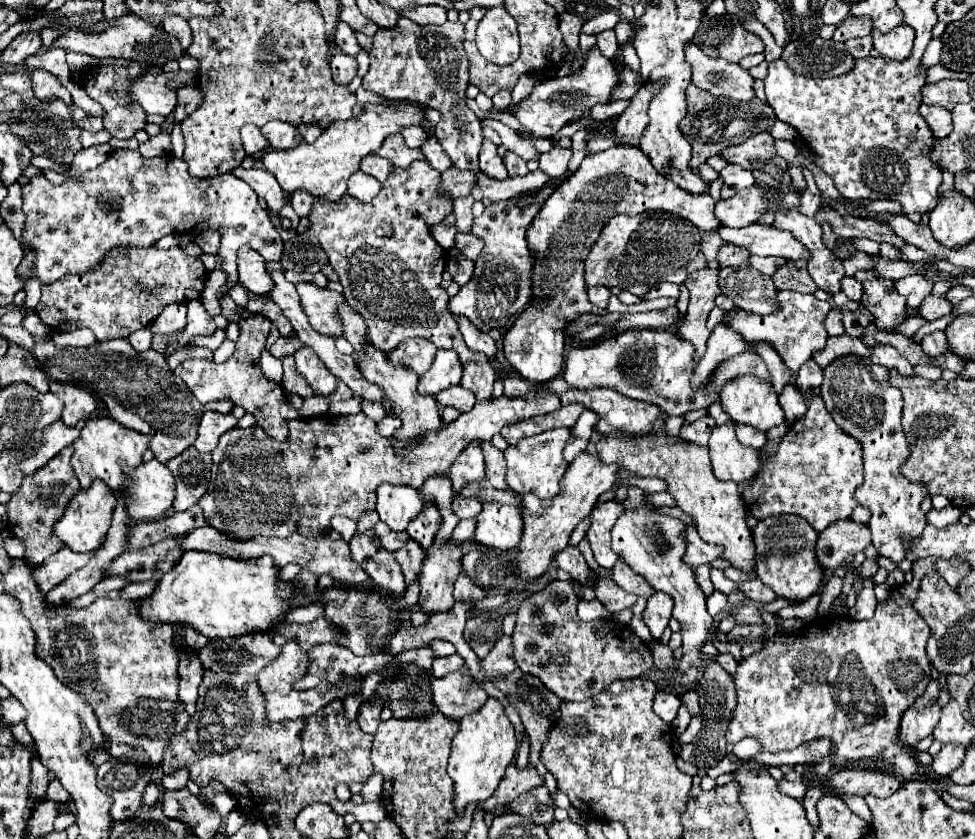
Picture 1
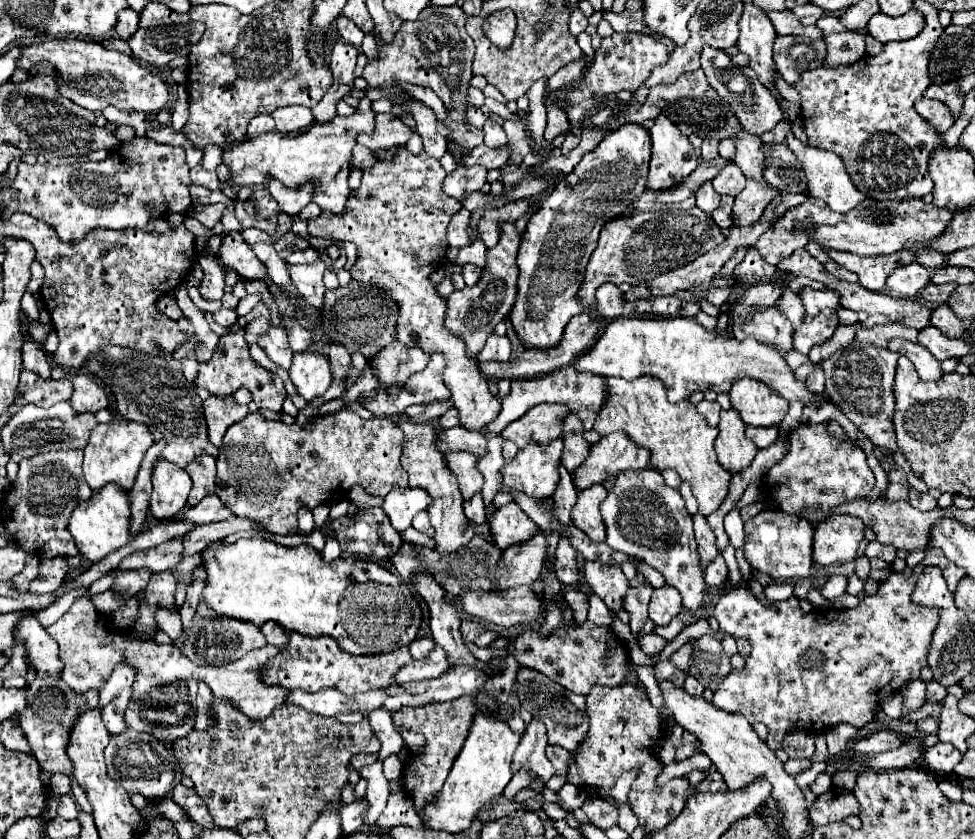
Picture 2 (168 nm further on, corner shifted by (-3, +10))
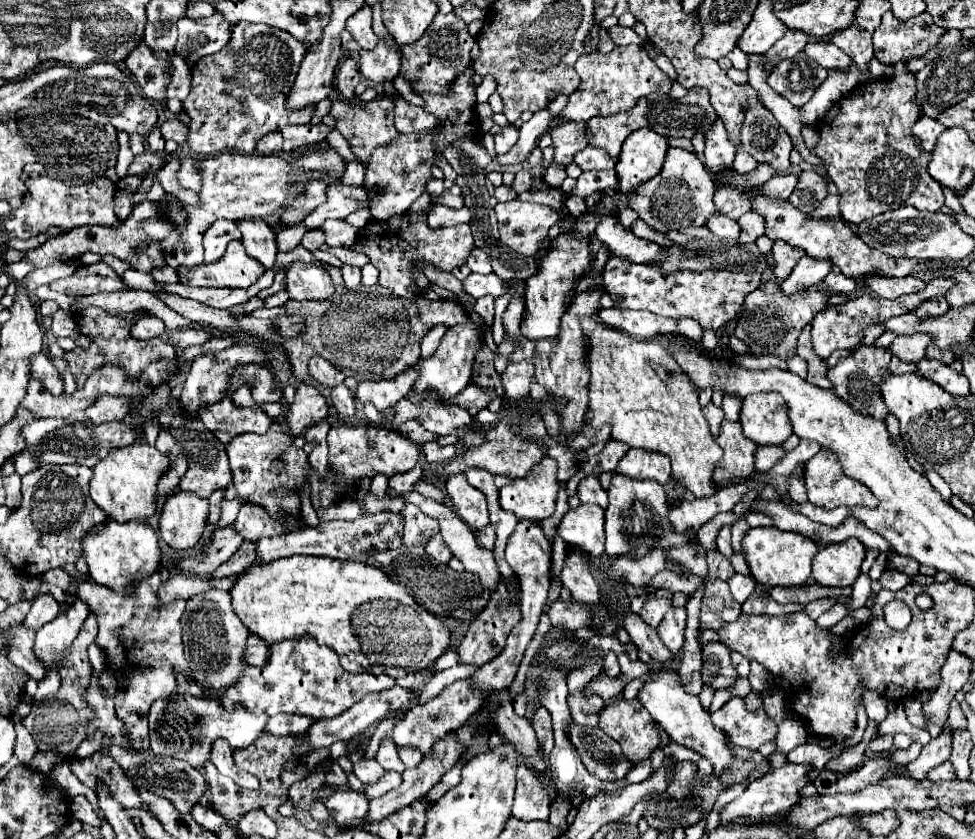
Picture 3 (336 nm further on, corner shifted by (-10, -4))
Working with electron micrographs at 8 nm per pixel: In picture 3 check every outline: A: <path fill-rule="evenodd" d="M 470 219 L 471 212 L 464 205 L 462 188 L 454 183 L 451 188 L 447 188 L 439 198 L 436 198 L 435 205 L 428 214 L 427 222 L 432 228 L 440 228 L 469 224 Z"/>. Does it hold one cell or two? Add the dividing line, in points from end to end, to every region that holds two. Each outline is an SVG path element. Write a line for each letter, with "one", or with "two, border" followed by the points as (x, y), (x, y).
A: two, border (435, 205), (439, 203), (452, 208), (459, 208), (464, 205)

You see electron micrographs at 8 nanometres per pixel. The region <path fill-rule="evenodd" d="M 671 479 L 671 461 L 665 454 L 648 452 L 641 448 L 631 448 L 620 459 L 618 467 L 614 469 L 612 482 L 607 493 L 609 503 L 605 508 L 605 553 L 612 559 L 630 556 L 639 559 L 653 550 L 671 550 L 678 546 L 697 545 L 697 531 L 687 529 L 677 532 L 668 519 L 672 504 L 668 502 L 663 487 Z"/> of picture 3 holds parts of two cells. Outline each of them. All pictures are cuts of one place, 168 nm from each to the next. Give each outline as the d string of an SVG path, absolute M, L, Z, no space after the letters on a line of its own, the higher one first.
M630 447L620 459L614 473L635 480L649 480L664 485L671 479L671 461L670 458L665 457L665 454Z
M613 473L610 487L607 493L609 503L605 508L605 553L612 559L630 556L631 559L639 559L653 550L671 550L678 546L697 545L697 531L687 529L677 532L668 519L672 504L668 502L663 485L649 480L635 480L620 474Z

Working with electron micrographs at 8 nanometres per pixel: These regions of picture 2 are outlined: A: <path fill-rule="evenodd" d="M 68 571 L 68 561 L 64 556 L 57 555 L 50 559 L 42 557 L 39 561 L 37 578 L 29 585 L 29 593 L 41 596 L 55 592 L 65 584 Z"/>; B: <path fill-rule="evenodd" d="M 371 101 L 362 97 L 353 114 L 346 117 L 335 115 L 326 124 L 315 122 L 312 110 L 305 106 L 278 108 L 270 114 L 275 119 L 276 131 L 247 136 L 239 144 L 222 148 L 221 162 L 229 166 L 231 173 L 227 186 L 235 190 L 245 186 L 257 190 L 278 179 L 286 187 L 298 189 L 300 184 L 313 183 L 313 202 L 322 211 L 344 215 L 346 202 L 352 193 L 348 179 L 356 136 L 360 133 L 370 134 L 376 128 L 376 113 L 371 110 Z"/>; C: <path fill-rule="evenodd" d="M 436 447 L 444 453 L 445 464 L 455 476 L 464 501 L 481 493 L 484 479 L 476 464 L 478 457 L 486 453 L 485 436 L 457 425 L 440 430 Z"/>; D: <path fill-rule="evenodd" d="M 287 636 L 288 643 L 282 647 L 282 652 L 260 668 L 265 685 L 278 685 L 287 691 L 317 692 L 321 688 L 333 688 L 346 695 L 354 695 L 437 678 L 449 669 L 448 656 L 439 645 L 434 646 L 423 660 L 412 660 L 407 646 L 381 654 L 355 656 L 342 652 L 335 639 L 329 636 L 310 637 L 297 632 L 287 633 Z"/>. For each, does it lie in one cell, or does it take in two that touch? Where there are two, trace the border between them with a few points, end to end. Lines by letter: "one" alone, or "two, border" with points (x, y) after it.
A: one
B: two, border (315, 122), (300, 131), (287, 134), (276, 131)
C: two, border (444, 453), (446, 451), (469, 451), (478, 456)
D: two, border (412, 660), (406, 663), (392, 677), (394, 684)

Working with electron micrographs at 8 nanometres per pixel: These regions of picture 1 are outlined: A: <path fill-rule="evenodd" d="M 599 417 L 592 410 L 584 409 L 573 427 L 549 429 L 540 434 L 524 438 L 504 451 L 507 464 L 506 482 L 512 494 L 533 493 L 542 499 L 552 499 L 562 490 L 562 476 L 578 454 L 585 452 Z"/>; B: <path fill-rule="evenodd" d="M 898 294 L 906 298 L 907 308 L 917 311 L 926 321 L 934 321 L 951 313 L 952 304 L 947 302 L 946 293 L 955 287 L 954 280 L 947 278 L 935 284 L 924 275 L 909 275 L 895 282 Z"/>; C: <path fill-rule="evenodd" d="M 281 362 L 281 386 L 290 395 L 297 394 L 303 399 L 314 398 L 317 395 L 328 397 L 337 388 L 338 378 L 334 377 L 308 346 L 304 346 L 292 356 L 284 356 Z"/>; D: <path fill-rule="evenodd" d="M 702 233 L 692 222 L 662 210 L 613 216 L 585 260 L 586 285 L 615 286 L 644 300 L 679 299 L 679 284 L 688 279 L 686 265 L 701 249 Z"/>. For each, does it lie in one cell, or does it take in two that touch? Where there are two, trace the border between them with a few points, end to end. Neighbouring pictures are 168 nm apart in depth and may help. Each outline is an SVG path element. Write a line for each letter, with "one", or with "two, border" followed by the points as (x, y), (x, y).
A: two, border (571, 427), (562, 452), (563, 457), (569, 463)
B: two, border (934, 284), (931, 293), (918, 306), (917, 311)
C: two, border (293, 355), (296, 370), (317, 394)
D: two, border (678, 285), (673, 281), (660, 281), (655, 283), (641, 297)

